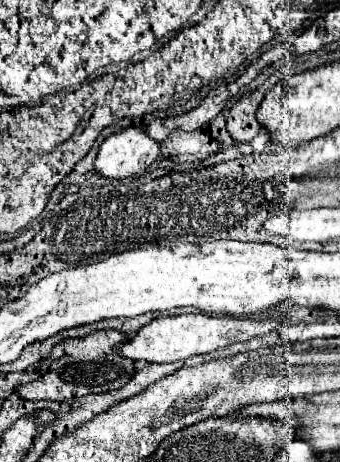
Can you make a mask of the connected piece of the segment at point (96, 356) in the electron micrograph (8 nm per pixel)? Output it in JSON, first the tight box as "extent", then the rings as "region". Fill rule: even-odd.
{"extent":[17,330,133,400],"region":[[[97,330],[83,338],[63,338],[51,348],[51,354],[39,360],[35,368],[39,378],[31,384],[17,386],[17,394],[23,400],[71,400],[95,392],[109,392],[129,382],[133,374],[133,360],[125,360],[113,352],[113,348],[127,336],[117,330]]]}

